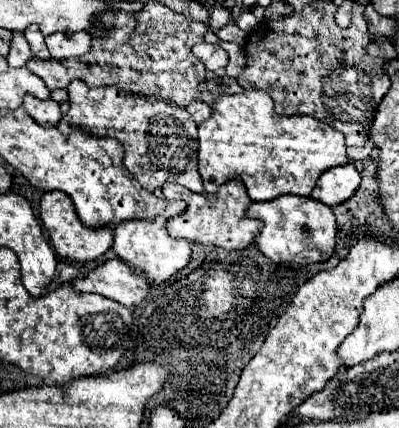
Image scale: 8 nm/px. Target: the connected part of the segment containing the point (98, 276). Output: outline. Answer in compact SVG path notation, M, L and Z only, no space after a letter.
M111 259L95 267L87 277L73 279L73 287L79 293L99 293L125 307L133 307L149 293L149 283L143 275L137 275L125 261Z

